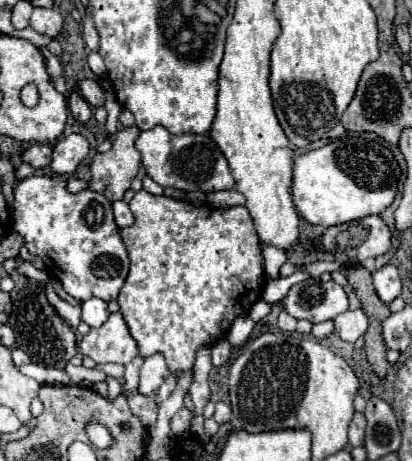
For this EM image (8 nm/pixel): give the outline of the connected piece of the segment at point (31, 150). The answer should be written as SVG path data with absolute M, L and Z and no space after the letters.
M32 145L22 153L22 161L30 163L32 167L48 167L52 161L52 147L50 145Z

